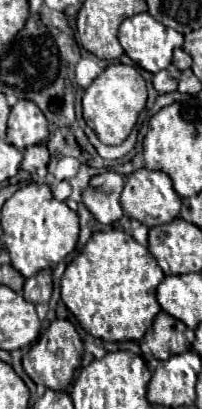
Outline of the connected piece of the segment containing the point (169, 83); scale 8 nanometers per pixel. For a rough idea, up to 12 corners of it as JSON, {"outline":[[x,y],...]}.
{"outline":[[168,69],[154,75],[158,93],[176,91],[178,79]]}

